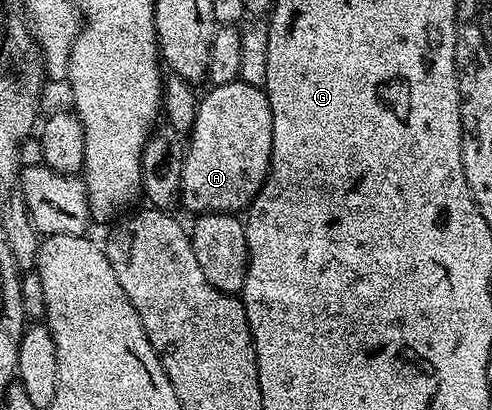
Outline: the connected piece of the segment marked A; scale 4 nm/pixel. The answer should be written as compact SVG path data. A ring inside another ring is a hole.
M238 79L229 84L218 84L207 89L209 92L199 97L196 117L186 140L184 165L182 166L182 186L180 204L188 207L192 214L206 212L239 213L247 209L265 180L272 164L272 135L274 122L270 114L270 102L263 88L255 88Z

